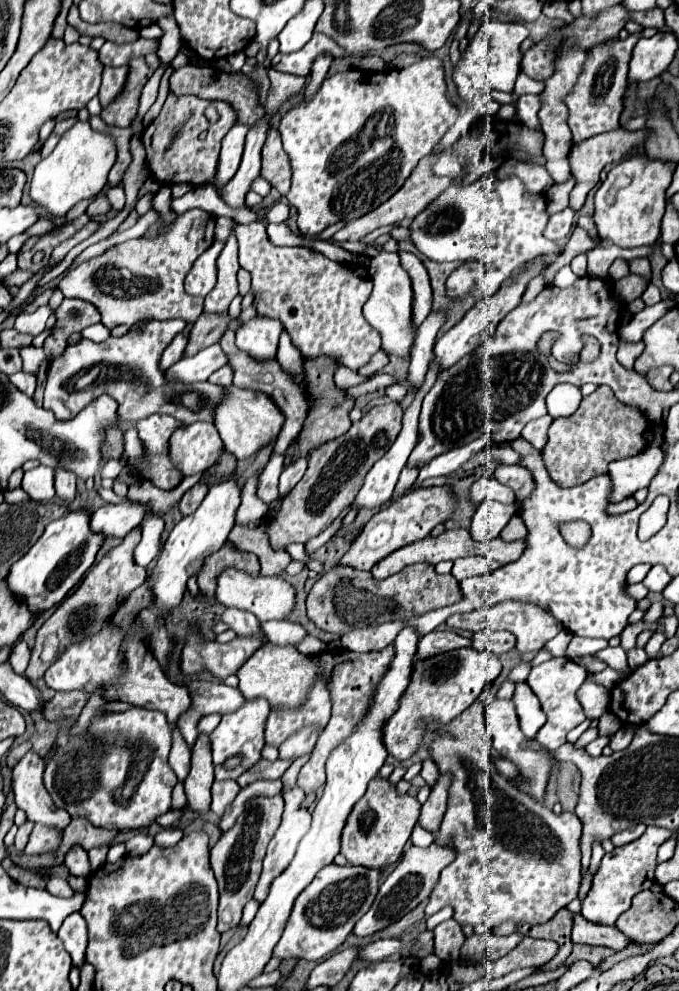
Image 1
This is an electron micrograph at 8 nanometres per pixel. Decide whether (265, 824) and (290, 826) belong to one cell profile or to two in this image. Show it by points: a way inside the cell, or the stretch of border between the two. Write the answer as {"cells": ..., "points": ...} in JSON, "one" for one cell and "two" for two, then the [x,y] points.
{"cells":"two","points":[[253,898],[255,887],[262,873],[262,864],[267,847],[282,821],[285,806],[282,792]]}

